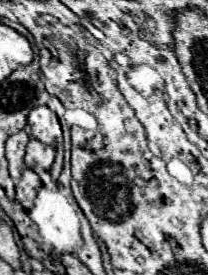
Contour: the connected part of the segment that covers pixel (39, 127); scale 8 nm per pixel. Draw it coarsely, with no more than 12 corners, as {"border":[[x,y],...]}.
{"border":[[39,105],[27,123],[33,137],[57,145],[63,141],[57,115]]}

